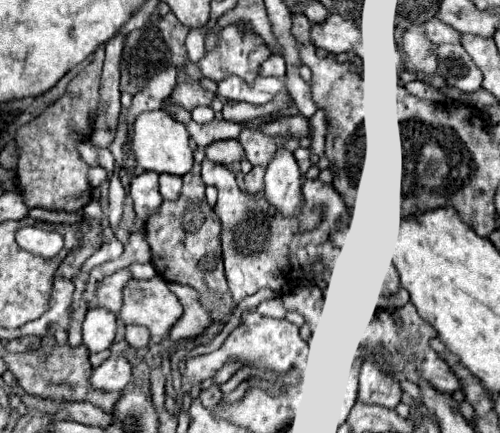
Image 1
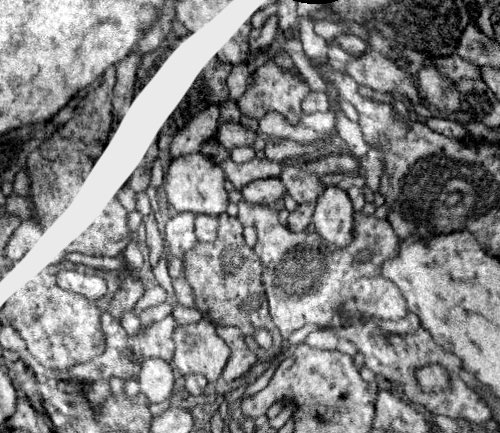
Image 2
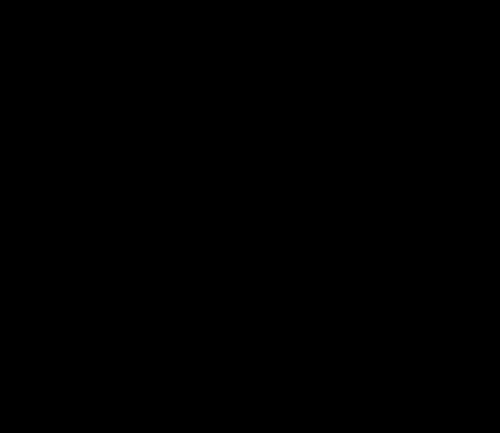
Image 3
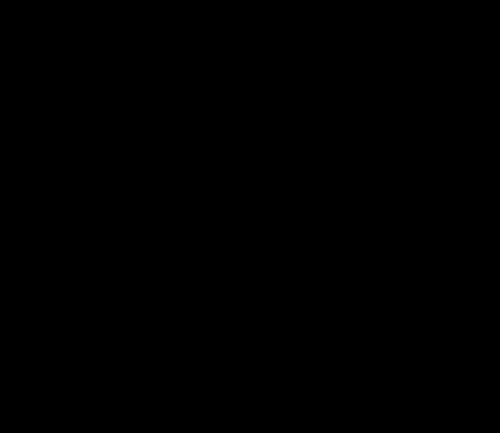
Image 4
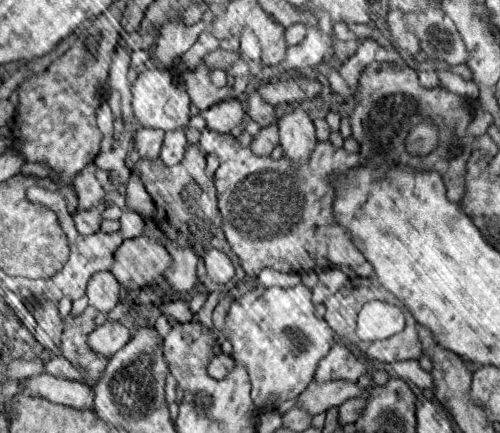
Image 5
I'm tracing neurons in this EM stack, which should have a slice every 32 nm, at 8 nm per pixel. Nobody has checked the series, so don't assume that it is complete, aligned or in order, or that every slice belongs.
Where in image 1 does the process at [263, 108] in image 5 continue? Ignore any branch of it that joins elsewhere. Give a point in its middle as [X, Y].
[258, 150]

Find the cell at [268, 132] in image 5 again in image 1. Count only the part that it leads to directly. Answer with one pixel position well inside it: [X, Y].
[254, 182]

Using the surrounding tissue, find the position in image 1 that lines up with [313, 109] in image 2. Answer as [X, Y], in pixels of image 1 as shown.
[271, 73]

